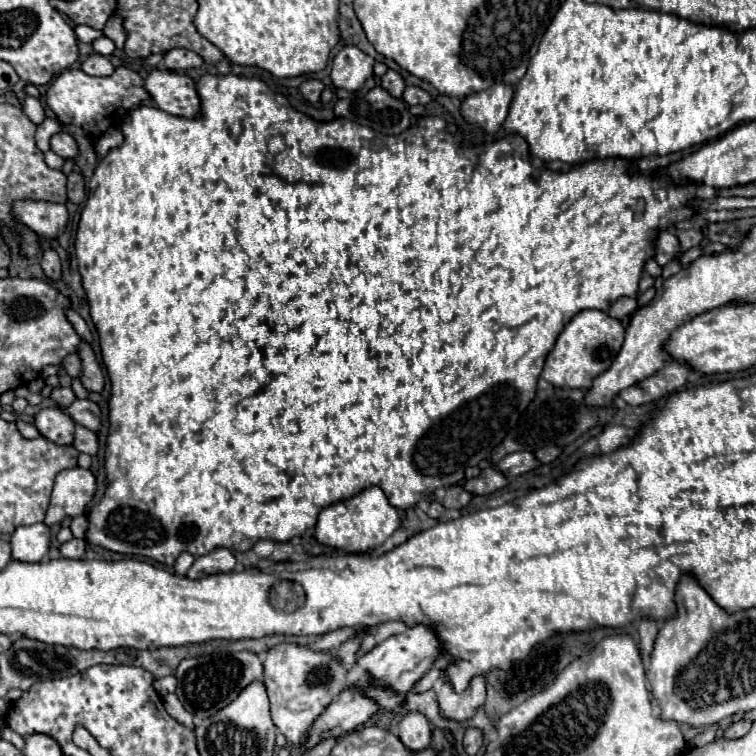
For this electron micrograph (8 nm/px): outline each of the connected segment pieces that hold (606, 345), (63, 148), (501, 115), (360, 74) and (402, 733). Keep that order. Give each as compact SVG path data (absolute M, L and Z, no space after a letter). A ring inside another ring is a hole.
M583 310L563 328L559 334L555 348L549 352L541 378L545 378L553 386L567 386L567 388L581 388L587 390L595 376L605 372L611 362L615 360L621 344L623 344L623 326L619 320L611 318L601 310Z
M57 132L51 136L51 150L59 154L61 158L75 158L77 156L77 144L71 134Z
M493 84L491 88L471 94L461 104L461 114L465 120L479 124L485 132L497 132L507 116L513 98L511 84Z
M345 46L339 50L339 54L333 58L333 70L331 80L335 88L345 88L349 92L361 88L365 80L373 74L375 60L361 52L355 46Z
M407 712L399 722L399 738L409 750L423 750L431 744L433 730L421 712Z

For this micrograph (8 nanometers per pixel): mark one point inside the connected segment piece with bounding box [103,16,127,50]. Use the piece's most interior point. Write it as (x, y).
(113, 29)

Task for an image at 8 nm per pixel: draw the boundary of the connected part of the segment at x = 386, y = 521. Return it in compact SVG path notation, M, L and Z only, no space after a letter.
M373 486L349 500L341 500L323 508L315 526L315 540L339 552L369 552L375 548L375 542L383 544L399 526L399 512L387 502L383 490Z

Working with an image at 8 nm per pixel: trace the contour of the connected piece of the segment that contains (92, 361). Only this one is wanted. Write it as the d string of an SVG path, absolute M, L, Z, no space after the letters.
M81 342L81 348L79 348L79 356L83 360L83 376L81 376L81 384L91 390L91 392L101 392L103 386L105 386L105 378L103 378L103 372L101 372L101 366L93 354L93 350Z

